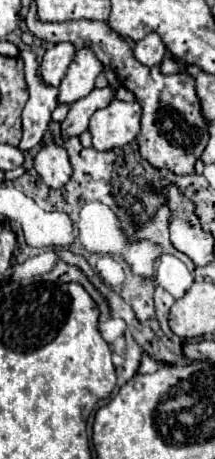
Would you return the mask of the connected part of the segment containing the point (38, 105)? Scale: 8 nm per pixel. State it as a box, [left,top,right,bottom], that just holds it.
[19,52,57,150]

